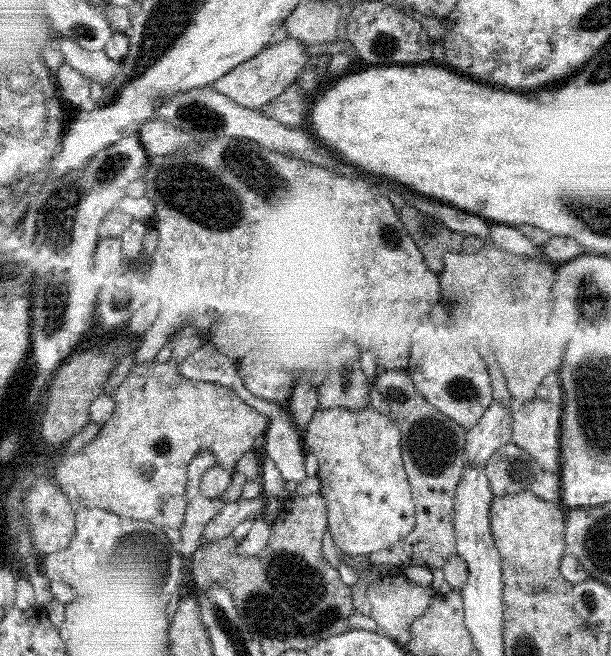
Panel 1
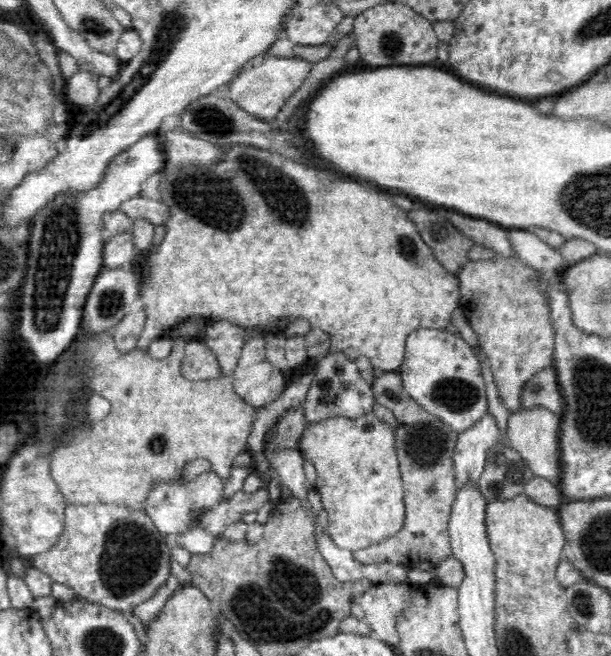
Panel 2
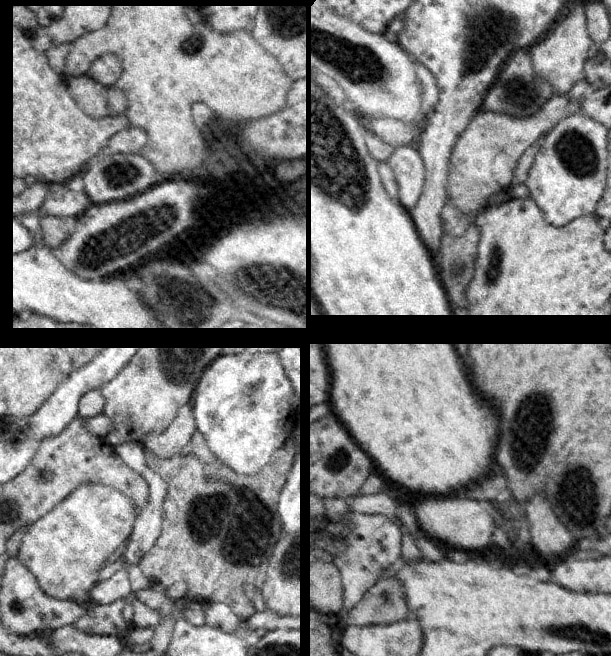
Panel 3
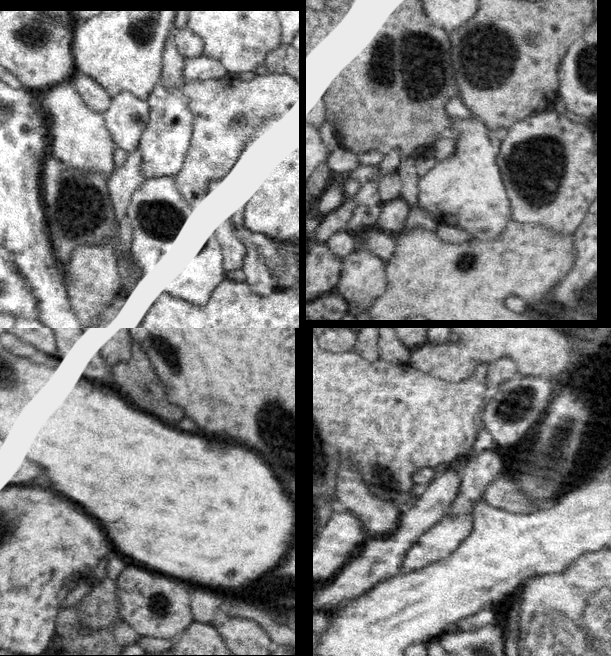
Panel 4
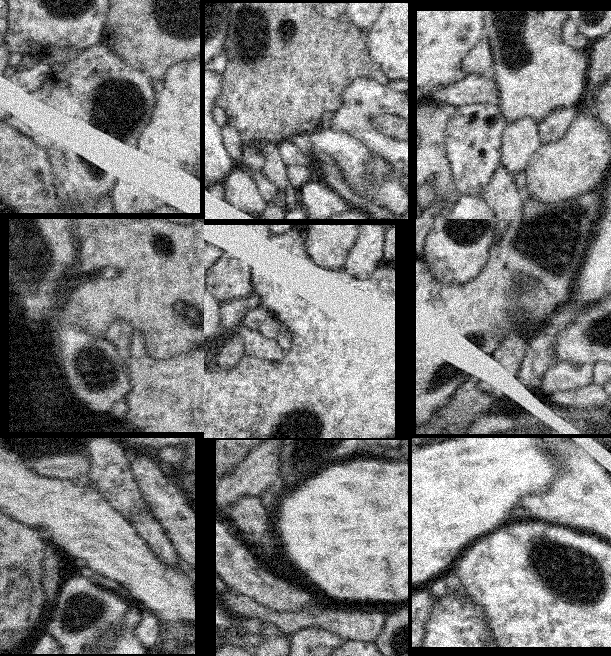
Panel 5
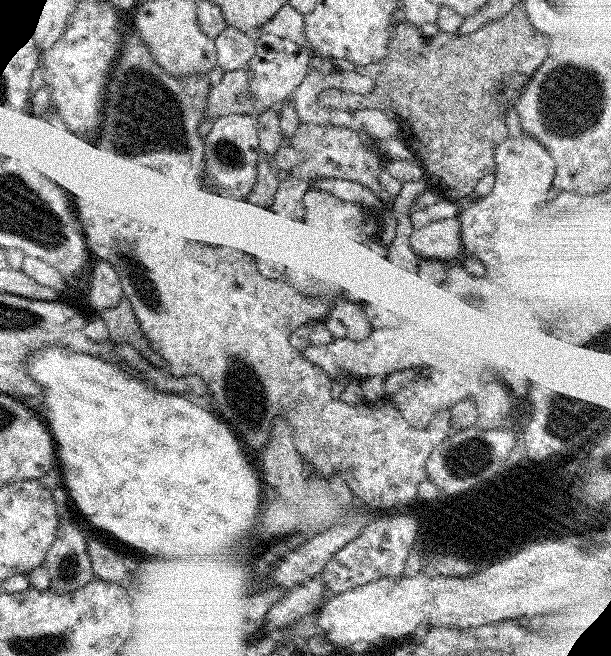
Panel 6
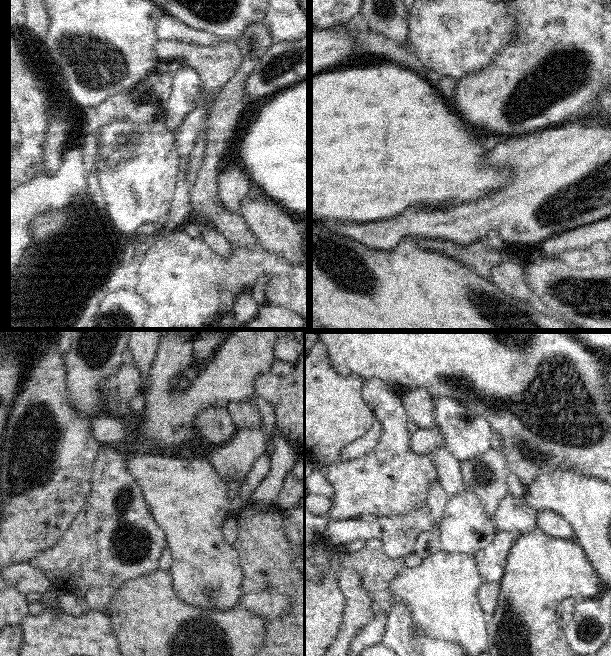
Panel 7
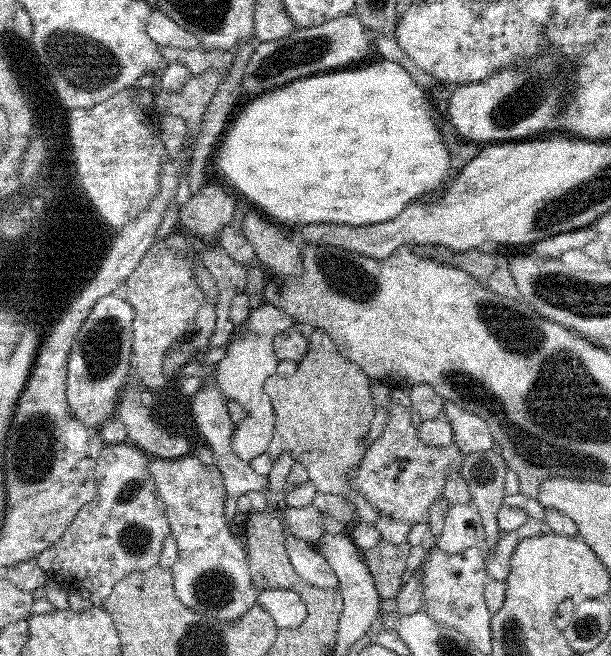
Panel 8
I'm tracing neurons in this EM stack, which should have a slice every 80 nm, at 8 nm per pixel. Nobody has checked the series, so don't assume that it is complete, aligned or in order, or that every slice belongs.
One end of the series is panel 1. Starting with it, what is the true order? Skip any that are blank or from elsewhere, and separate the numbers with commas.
1, 2, 3, 4, 5, 6, 7, 8

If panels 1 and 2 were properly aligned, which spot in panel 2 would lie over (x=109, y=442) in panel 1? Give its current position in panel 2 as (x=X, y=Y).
(x=101, y=440)

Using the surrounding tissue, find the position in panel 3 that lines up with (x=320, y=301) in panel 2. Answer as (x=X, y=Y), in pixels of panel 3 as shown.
(x=585, y=349)

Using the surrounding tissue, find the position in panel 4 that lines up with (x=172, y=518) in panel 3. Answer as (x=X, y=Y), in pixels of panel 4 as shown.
(x=352, y=97)

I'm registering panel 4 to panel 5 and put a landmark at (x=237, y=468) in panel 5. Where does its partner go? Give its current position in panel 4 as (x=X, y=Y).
(x=370, y=474)

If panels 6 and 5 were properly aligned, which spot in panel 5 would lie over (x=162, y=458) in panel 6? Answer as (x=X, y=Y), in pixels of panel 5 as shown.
(x=370, y=515)

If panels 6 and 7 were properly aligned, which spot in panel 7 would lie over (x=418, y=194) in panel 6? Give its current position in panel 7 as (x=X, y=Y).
(x=277, y=487)

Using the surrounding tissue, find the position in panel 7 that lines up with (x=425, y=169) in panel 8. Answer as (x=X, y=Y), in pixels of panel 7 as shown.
(x=432, y=168)

